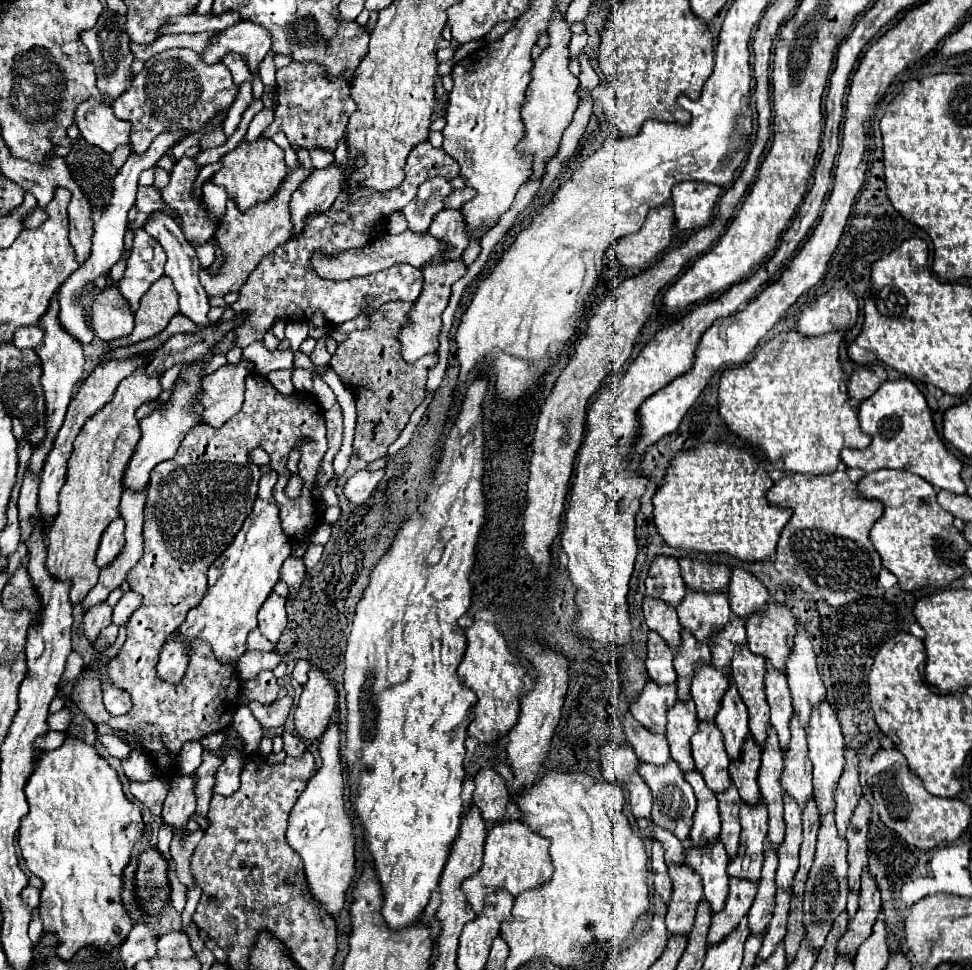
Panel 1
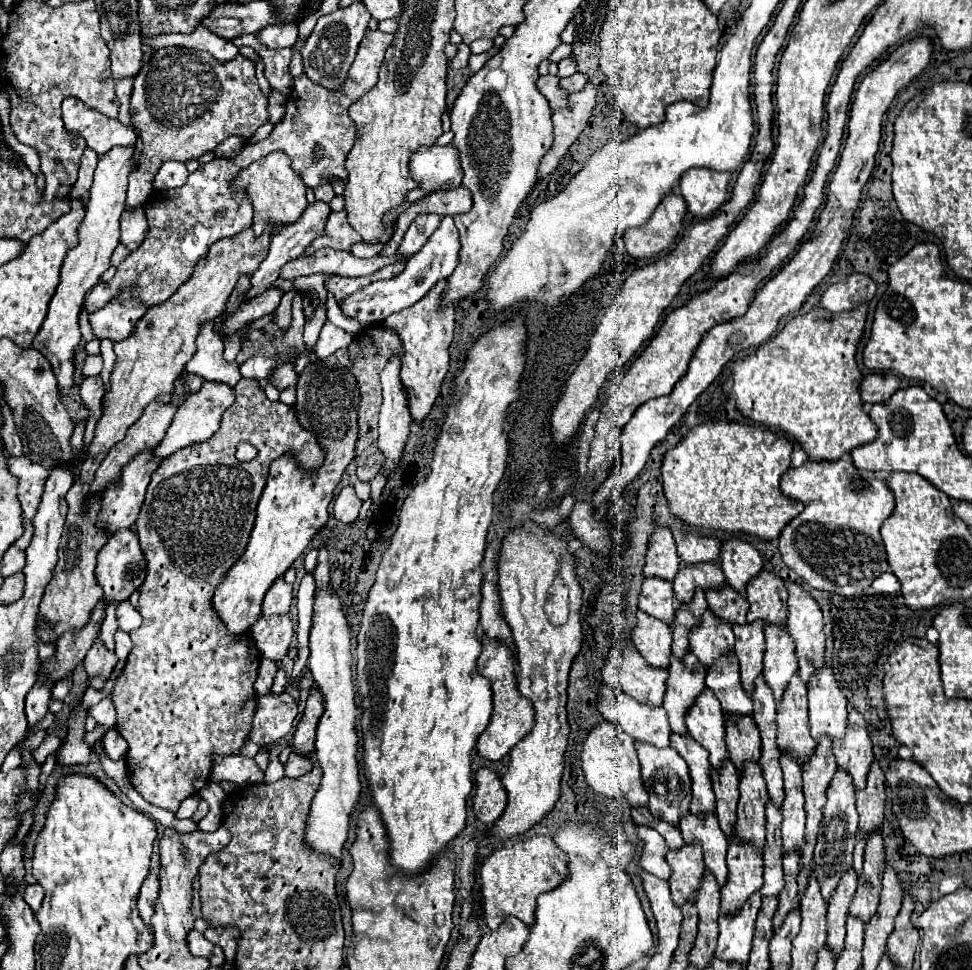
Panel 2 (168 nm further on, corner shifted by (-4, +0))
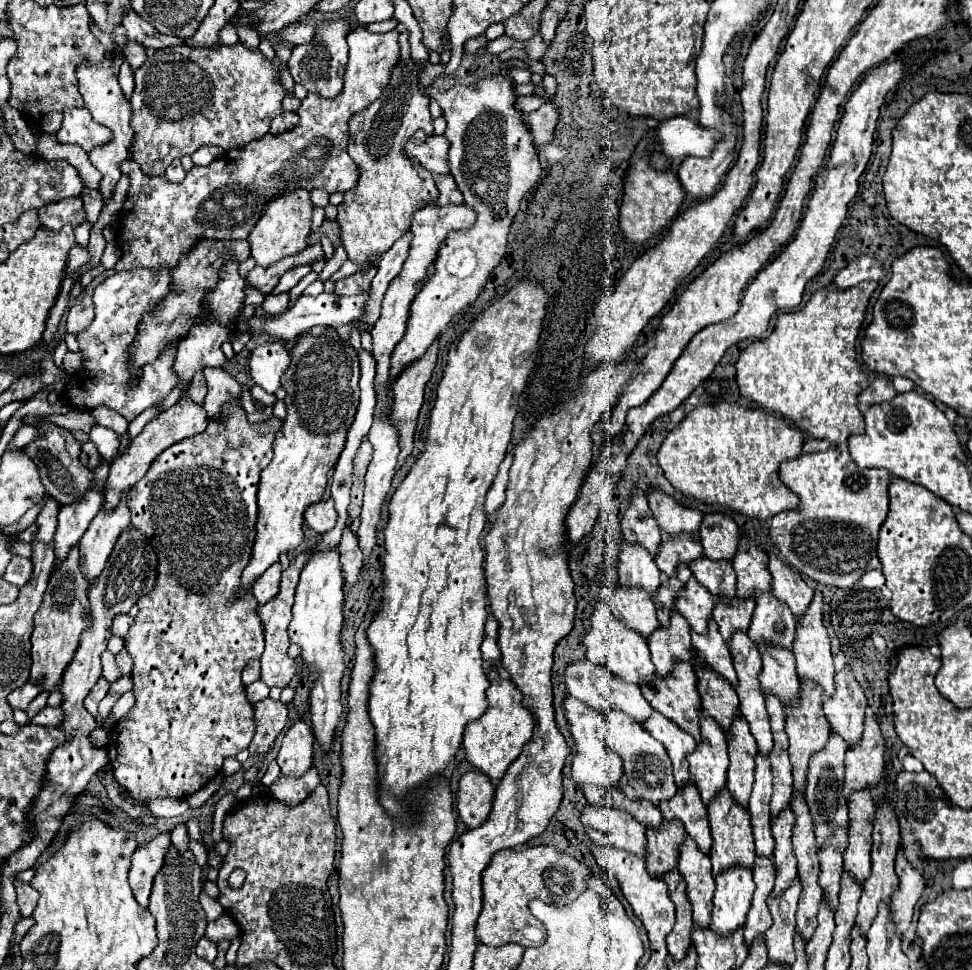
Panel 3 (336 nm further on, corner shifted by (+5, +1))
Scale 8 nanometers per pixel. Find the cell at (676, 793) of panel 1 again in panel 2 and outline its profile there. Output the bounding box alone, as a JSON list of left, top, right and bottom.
[636,741,692,825]

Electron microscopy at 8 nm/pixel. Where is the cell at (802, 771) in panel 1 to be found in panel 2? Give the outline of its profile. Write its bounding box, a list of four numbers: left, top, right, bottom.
[776,673,816,765]

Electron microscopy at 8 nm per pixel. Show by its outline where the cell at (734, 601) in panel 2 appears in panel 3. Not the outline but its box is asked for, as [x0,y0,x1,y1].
[689,558,737,602]

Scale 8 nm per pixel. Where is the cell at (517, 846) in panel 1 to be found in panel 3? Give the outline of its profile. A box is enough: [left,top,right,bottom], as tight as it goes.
[475,846,589,946]

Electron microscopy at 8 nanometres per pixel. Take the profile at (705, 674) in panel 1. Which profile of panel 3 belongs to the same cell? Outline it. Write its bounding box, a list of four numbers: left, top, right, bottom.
[675,578,715,636]

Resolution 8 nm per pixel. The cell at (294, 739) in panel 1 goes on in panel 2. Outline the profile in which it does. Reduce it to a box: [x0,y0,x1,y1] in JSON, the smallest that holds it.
[284,753,314,779]

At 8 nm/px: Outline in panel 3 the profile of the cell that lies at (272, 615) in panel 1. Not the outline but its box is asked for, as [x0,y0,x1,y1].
[253,564,281,604]

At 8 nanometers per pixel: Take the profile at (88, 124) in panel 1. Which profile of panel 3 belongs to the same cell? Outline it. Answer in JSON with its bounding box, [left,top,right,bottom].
[57,108,113,152]

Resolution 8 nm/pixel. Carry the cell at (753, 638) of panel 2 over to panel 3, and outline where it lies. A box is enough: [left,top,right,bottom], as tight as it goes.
[713,598,755,646]

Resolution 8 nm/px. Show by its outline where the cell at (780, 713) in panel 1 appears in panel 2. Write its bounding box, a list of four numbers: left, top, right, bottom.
[764,625,798,699]

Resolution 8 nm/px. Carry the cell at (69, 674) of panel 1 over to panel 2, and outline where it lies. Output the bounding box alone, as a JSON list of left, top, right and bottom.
[52,677,72,701]

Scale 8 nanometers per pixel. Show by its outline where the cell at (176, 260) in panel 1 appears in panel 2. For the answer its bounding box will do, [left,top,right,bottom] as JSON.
[186,320,242,387]

